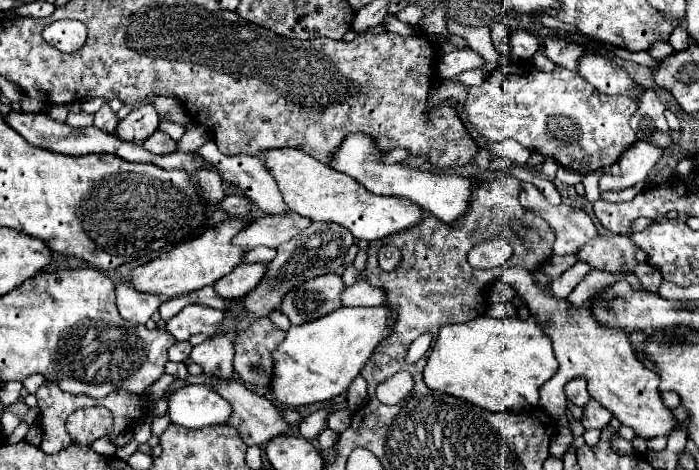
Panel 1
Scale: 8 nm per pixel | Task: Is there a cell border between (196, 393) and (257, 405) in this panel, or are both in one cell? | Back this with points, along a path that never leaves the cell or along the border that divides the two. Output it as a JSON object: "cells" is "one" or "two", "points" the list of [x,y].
{"cells":"two","points":[[210,384],[210,387],[216,390],[217,394],[220,394],[227,402],[231,403],[232,416],[230,421],[228,421],[228,425]]}

